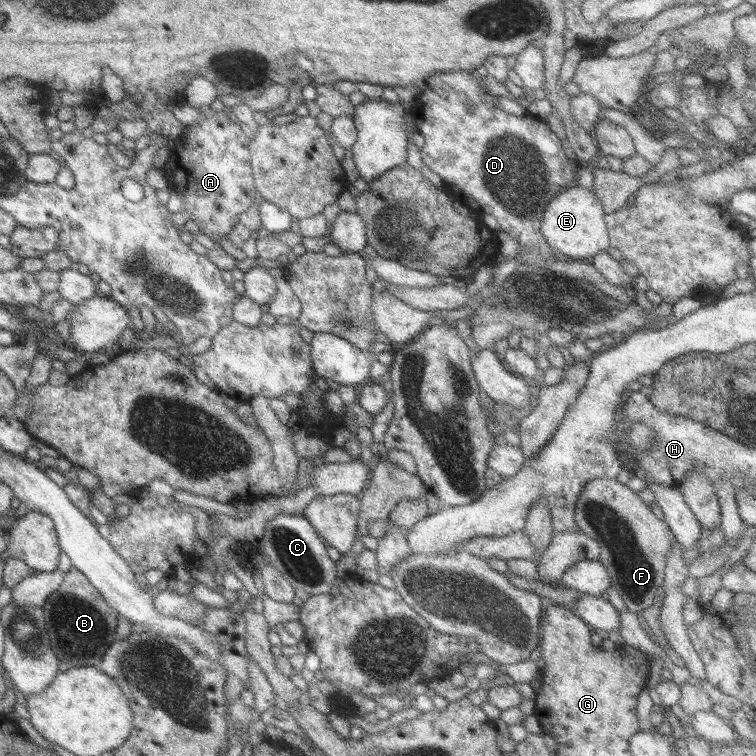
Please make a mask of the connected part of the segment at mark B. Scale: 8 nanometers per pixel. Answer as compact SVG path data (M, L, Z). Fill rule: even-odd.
M71 568L65 573L62 585L48 596L42 610L48 639L59 662L74 664L72 668L78 666L98 668L104 652L116 638L116 624L119 623L119 618L118 613L106 604L84 574L76 571L76 568Z

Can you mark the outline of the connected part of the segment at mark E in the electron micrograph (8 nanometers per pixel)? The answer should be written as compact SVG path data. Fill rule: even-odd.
M577 183L557 194L546 205L540 232L552 249L556 248L575 261L589 261L610 247L604 211L594 191Z

